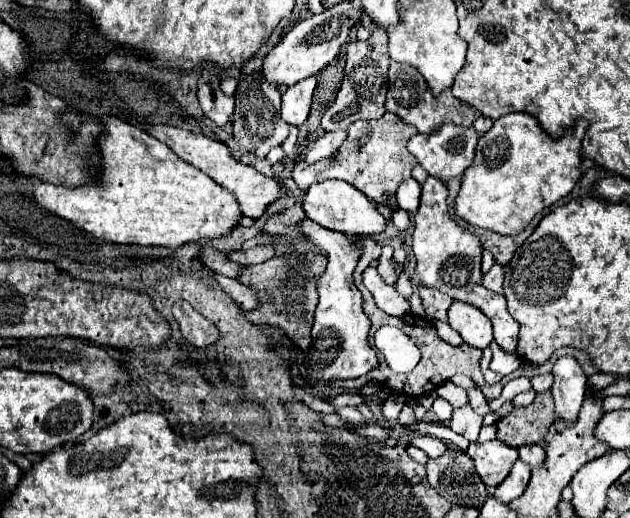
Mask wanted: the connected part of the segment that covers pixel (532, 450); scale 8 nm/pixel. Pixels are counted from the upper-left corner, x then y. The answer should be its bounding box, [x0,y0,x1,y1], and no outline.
[518,445,544,467]

